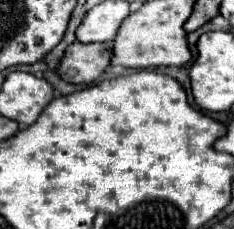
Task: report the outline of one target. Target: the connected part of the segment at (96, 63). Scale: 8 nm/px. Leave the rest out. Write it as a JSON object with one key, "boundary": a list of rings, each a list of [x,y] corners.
{"boundary":[[[69,44],[57,74],[69,84],[91,84],[109,66],[111,44]]]}

